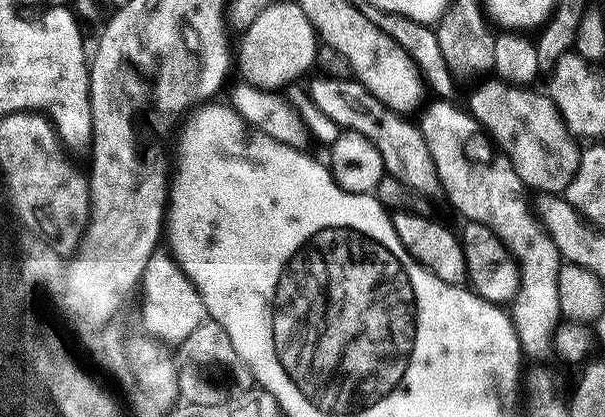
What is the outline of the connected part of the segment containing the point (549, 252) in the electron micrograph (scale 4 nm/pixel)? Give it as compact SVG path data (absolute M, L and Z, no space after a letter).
M436 99L431 103L423 106L422 112L418 117L420 133L426 139L426 147L430 147L430 153L435 161L436 170L439 173L440 186L443 194L456 207L457 211L464 216L465 222L481 221L502 243L511 251L516 258L516 264L520 266L520 286L516 292L516 298L510 302L510 316L513 325L516 326L516 334L520 340L521 350L528 353L544 353L553 344L554 334L562 321L560 312L560 278L562 276L562 258L554 239L541 225L539 217L536 216L530 203L524 199L526 186L521 181L519 175L514 171L514 167L503 155L496 155L489 165L479 165L478 162L472 161L468 154L468 144L476 137L478 133L478 122L467 108L452 105L451 100Z

